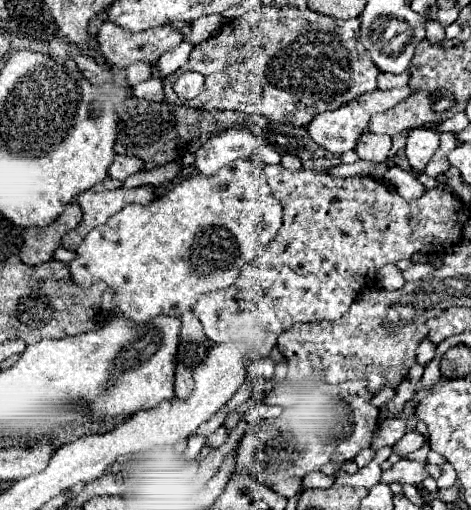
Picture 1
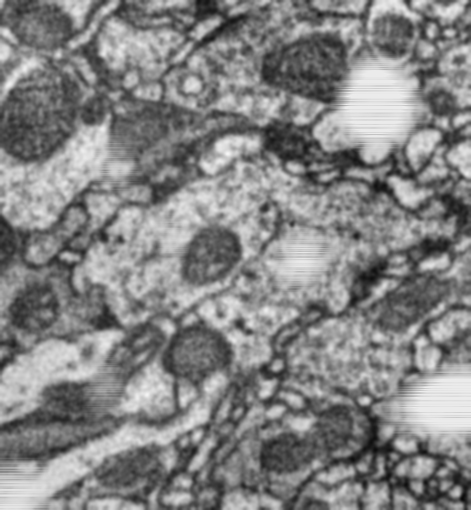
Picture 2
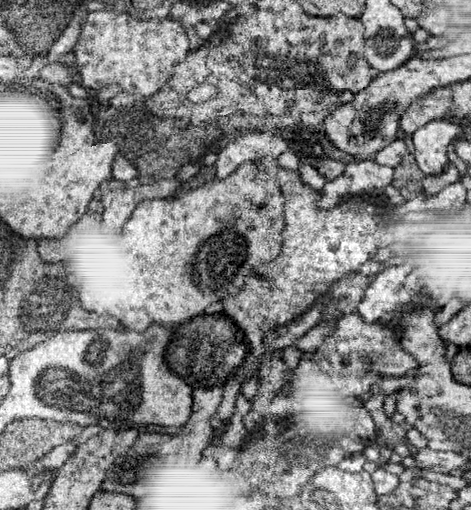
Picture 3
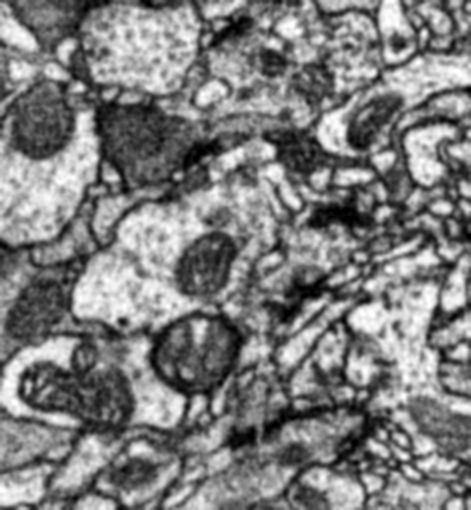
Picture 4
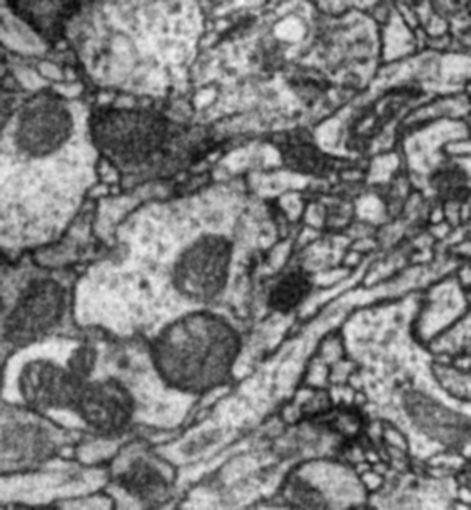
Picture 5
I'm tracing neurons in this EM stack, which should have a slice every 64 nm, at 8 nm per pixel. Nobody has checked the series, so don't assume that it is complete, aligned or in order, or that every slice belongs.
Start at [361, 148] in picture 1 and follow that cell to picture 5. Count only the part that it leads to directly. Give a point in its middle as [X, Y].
[383, 170]

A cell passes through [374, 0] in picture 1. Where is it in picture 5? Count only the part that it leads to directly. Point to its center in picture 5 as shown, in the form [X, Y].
[398, 40]

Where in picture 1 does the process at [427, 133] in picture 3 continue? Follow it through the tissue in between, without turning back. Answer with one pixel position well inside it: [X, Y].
[422, 144]

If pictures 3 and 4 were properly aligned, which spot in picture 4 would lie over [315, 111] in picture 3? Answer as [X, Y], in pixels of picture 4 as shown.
[304, 114]

